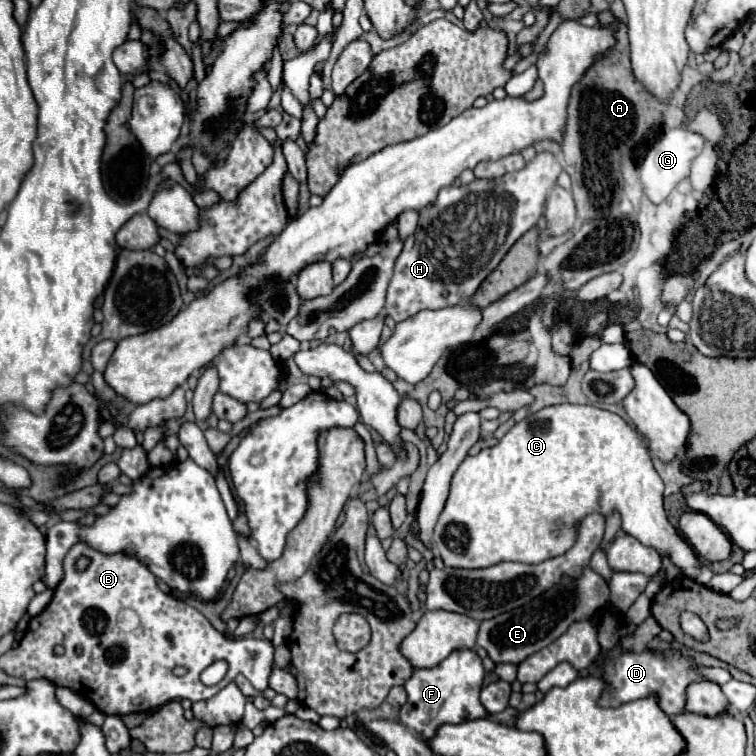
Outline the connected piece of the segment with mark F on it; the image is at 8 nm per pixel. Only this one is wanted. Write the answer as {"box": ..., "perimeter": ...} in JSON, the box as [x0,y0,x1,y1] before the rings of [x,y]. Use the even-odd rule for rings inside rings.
{"box":[397,649,489,739],"perimeter":[[[473,649],[453,651],[439,665],[431,669],[417,669],[411,675],[411,679],[405,683],[407,703],[399,709],[397,719],[409,729],[419,731],[421,737],[425,739],[433,739],[435,731],[445,723],[485,719],[489,717],[489,713],[479,701],[483,679],[485,679],[485,671],[483,671],[479,655]]]}

